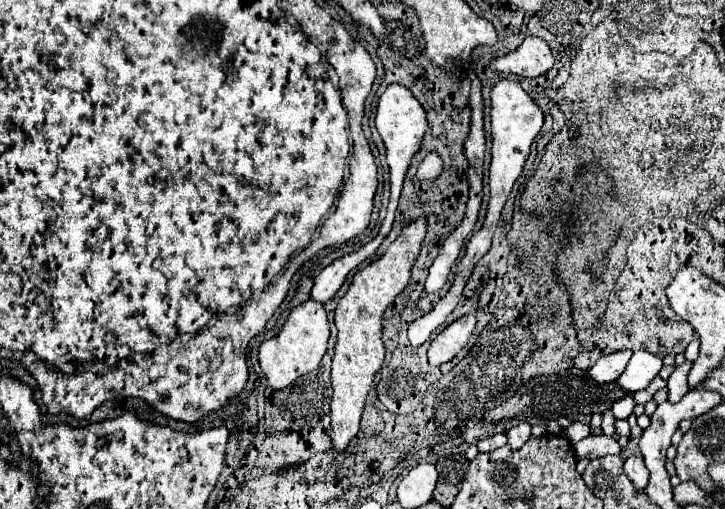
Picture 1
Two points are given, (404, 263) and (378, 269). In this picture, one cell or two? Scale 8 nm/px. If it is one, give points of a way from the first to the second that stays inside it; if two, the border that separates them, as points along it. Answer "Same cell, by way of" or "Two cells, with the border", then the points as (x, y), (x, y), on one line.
Same cell, by way of (392, 270)

